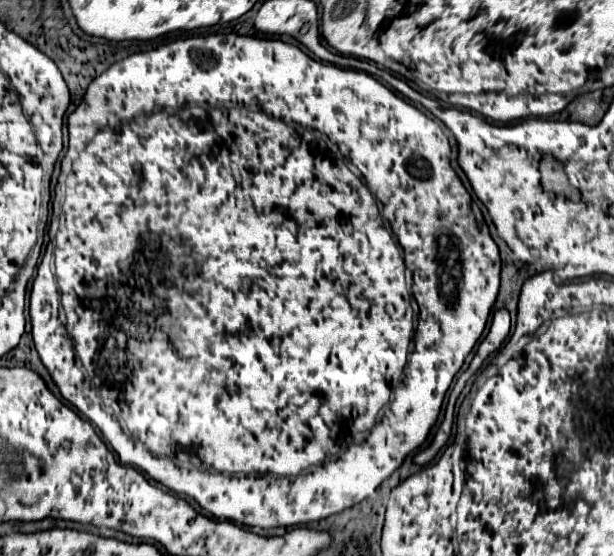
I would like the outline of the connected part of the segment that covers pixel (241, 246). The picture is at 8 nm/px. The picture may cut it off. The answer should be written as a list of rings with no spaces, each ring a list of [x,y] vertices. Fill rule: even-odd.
[[[210,33],[210,34],[208,34],[208,35],[204,35],[204,36],[203,36],[203,35],[202,35],[202,36],[201,36],[201,35],[198,35],[198,36],[194,36],[194,37],[188,37],[188,38],[184,38],[184,39],[177,39],[177,40],[175,40],[175,41],[174,41],[174,43],[170,43],[170,45],[164,45],[164,47],[158,47],[158,49],[152,49],[152,51],[144,51],[144,53],[136,53],[136,55],[130,55],[130,57],[126,57],[126,59],[122,59],[122,61],[118,61],[118,63],[116,63],[116,65],[112,65],[112,67],[110,67],[110,69],[108,69],[108,71],[104,71],[104,73],[102,73],[102,75],[100,75],[100,77],[96,77],[96,79],[94,79],[94,81],[92,81],[92,83],[90,83],[90,85],[88,85],[88,89],[86,89],[86,93],[84,93],[84,99],[82,99],[82,103],[80,103],[80,105],[78,105],[78,107],[76,107],[76,111],[74,111],[74,113],[72,113],[72,115],[70,115],[70,127],[68,127],[68,131],[70,131],[70,149],[76,149],[76,151],[74,151],[74,155],[76,155],[76,157],[74,157],[74,159],[72,159],[72,173],[70,173],[70,175],[68,175],[68,177],[66,177],[66,201],[64,201],[64,205],[62,205],[62,211],[64,211],[64,215],[62,215],[62,217],[60,217],[60,229],[58,229],[58,235],[56,235],[56,247],[54,247],[54,249],[46,249],[46,251],[45,251],[45,255],[44,255],[44,258],[43,258],[43,260],[42,260],[42,262],[41,262],[41,264],[40,264],[40,265],[39,265],[39,267],[38,267],[38,269],[37,269],[37,275],[36,275],[36,277],[35,277],[35,279],[34,279],[34,283],[32,283],[32,291],[30,291],[30,317],[32,317],[32,337],[34,337],[34,343],[36,343],[36,351],[38,351],[38,355],[40,355],[40,359],[42,359],[42,363],[44,363],[44,365],[46,365],[46,369],[48,369],[48,371],[50,371],[50,375],[52,375],[52,379],[54,379],[54,383],[56,383],[56,385],[58,385],[58,389],[60,389],[60,393],[62,393],[62,397],[64,397],[64,399],[66,399],[66,401],[70,401],[70,403],[72,403],[72,405],[74,405],[74,407],[76,407],[76,409],[78,409],[78,411],[80,411],[80,413],[82,413],[82,415],[84,415],[84,417],[86,417],[86,419],[88,419],[88,421],[90,421],[90,423],[96,423],[96,427],[98,427],[98,429],[100,429],[100,431],[102,431],[102,435],[104,435],[104,437],[106,437],[106,441],[108,441],[108,443],[110,443],[110,447],[112,447],[112,449],[114,449],[114,451],[116,451],[116,453],[118,453],[118,457],[120,457],[120,463],[124,463],[124,465],[134,465],[134,467],[138,467],[138,469],[142,469],[142,471],[144,471],[144,473],[148,473],[148,475],[150,475],[150,477],[152,477],[152,479],[156,479],[156,481],[158,481],[158,483],[162,483],[162,485],[166,485],[166,487],[168,487],[168,489],[170,489],[170,491],[174,491],[174,493],[178,493],[178,495],[188,495],[188,497],[192,497],[192,499],[194,499],[194,501],[196,501],[196,503],[198,503],[198,505],[200,505],[200,507],[202,507],[202,509],[204,509],[204,511],[206,511],[206,512],[207,512],[207,513],[208,513],[208,514],[209,514],[209,515],[211,515],[211,516],[212,516],[212,517],[214,517],[214,518],[216,518],[216,520],[217,520],[217,521],[230,521],[230,522],[232,522],[232,523],[236,523],[236,525],[248,525],[248,527],[262,527],[262,529],[270,529],[270,528],[274,528],[274,527],[290,527],[290,526],[294,526],[294,525],[299,525],[299,524],[300,524],[300,523],[301,523],[301,524],[308,524],[308,523],[312,523],[312,522],[315,522],[315,521],[320,521],[320,520],[321,520],[321,519],[324,519],[324,517],[330,517],[330,515],[334,515],[334,513],[340,513],[340,511],[344,511],[344,509],[348,509],[348,507],[352,507],[352,505],[356,505],[356,503],[360,503],[360,501],[364,501],[364,499],[368,499],[368,497],[370,497],[370,495],[372,495],[372,493],[374,493],[374,491],[376,491],[376,487],[378,487],[378,485],[380,485],[380,483],[382,483],[382,481],[384,481],[384,479],[388,479],[388,477],[390,477],[390,475],[392,475],[392,473],[394,473],[394,471],[396,471],[396,469],[398,469],[398,467],[400,467],[400,465],[402,465],[402,461],[404,461],[404,459],[406,459],[406,455],[410,455],[410,453],[412,453],[412,451],[416,451],[416,449],[418,449],[418,447],[420,447],[420,445],[422,445],[422,443],[424,443],[424,441],[426,441],[426,437],[428,437],[428,433],[430,433],[430,429],[432,429],[432,425],[434,425],[434,423],[436,423],[436,419],[438,419],[438,413],[440,413],[440,407],[442,407],[442,401],[444,401],[444,395],[446,395],[446,391],[448,391],[448,387],[450,387],[450,383],[452,383],[452,379],[454,379],[454,375],[456,375],[456,373],[458,373],[458,371],[460,371],[460,367],[462,367],[462,363],[464,363],[464,359],[466,359],[466,355],[468,355],[468,353],[470,353],[470,351],[472,351],[472,347],[474,347],[474,345],[476,345],[476,341],[478,341],[478,339],[480,339],[480,335],[482,335],[482,331],[484,331],[484,327],[486,327],[486,321],[488,321],[488,315],[490,315],[490,309],[492,309],[492,305],[494,305],[494,301],[496,301],[496,295],[498,295],[498,287],[500,287],[500,255],[498,255],[498,247],[496,247],[496,243],[492,243],[492,241],[488,241],[488,239],[484,239],[484,235],[482,235],[482,229],[480,229],[480,227],[478,227],[478,223],[476,223],[476,217],[474,217],[474,215],[472,215],[472,199],[470,199],[470,195],[468,195],[468,191],[466,191],[466,187],[464,187],[464,185],[462,185],[462,181],[460,181],[460,179],[458,179],[458,175],[456,175],[456,171],[452,171],[452,167],[450,167],[450,143],[448,143],[448,133],[447,133],[447,131],[446,131],[446,129],[445,129],[445,127],[444,127],[444,126],[443,126],[443,125],[442,125],[442,123],[441,123],[441,122],[439,122],[439,121],[438,121],[438,120],[436,120],[436,119],[430,119],[430,117],[428,117],[428,115],[424,115],[424,113],[422,113],[422,111],[418,111],[418,109],[416,109],[416,107],[414,107],[414,105],[412,105],[412,103],[408,103],[408,101],[404,101],[404,99],[402,99],[402,97],[400,97],[400,95],[396,95],[396,93],[394,93],[394,91],[390,91],[390,89],[388,89],[388,87],[386,87],[386,85],[382,85],[382,83],[380,83],[380,81],[376,81],[376,79],[374,79],[374,77],[370,77],[370,75],[366,75],[366,73],[362,73],[362,71],[354,71],[354,69],[342,69],[342,67],[336,67],[336,65],[328,65],[328,63],[320,63],[320,61],[316,61],[316,59],[312,59],[312,57],[310,57],[310,55],[306,55],[306,53],[304,53],[304,51],[302,51],[302,49],[298,49],[298,47],[294,47],[294,45],[288,45],[288,43],[286,43],[286,42],[284,42],[284,41],[280,41],[280,39],[274,39],[274,38],[271,38],[271,37],[269,37],[269,38],[266,38],[266,37],[264,37],[264,38],[259,38],[259,37],[246,37],[246,35],[236,35],[236,33],[227,33],[227,34],[224,34],[224,33]],[[352,167],[354,167],[354,169],[358,169],[358,173],[360,173],[360,175],[362,175],[362,179],[360,179],[360,177],[356,177],[356,175],[354,175],[354,173],[352,173]],[[242,169],[244,169],[244,171],[248,171],[248,175],[246,175],[246,179],[248,179],[248,181],[246,181],[246,183],[244,183],[244,181],[242,181],[242,175],[240,175],[240,183],[238,183],[238,171],[240,171],[240,173],[242,173]],[[242,183],[244,183],[244,185],[248,185],[248,191],[244,191],[244,195],[248,195],[248,201],[244,201],[244,203],[240,203],[240,201],[238,201],[238,199],[240,199],[240,193],[242,193],[242,191],[240,191],[240,187],[242,187]],[[374,197],[376,197],[376,199],[378,199],[378,201],[380,201],[380,203],[382,203],[382,205],[381,205],[381,206],[382,206],[382,215],[380,215],[380,213],[378,213],[378,207],[376,207],[376,201],[374,201]],[[382,216],[383,216],[383,218],[384,218],[384,219],[385,219],[385,220],[386,220],[386,221],[388,221],[388,223],[389,223],[389,226],[390,226],[390,229],[391,229],[391,231],[392,231],[392,233],[394,233],[394,237],[396,237],[396,239],[398,239],[398,243],[400,243],[400,245],[402,245],[402,249],[404,249],[404,255],[406,255],[406,257],[404,257],[404,259],[402,259],[402,255],[400,255],[400,253],[398,253],[398,247],[396,247],[396,243],[394,243],[394,239],[392,239],[392,233],[390,233],[390,229],[388,229],[388,231],[386,231],[386,229],[384,229],[384,226],[386,226],[386,225],[385,225],[385,223],[386,223],[386,221],[384,221],[384,225],[382,225]],[[405,263],[406,263],[406,265],[408,265],[408,269],[410,269],[410,271],[412,271],[412,277],[414,277],[414,299],[416,299],[416,303],[418,303],[418,307],[420,307],[420,313],[418,313],[418,327],[416,327],[416,333],[414,333],[414,331],[413,331],[413,329],[414,329],[414,324],[413,324],[413,311],[412,311],[412,308],[411,308],[411,293],[410,293],[410,291],[407,291],[407,287],[406,287],[406,280],[405,280],[405,269],[406,269],[406,266],[405,266]],[[60,293],[62,293],[62,307],[64,307],[64,313],[66,313],[66,327],[64,327],[64,325],[62,325],[62,321],[60,321],[60,317],[58,317],[58,309],[60,309],[60,304],[61,304],[61,301],[60,301],[60,300],[61,300],[61,296],[60,296]],[[412,335],[414,335],[414,351],[412,351],[412,355],[408,355],[408,345],[410,345],[410,341],[412,341]],[[74,351],[76,351],[76,355],[78,355],[78,357],[80,357],[80,361],[82,361],[82,365],[84,365],[84,371],[82,371],[82,369],[80,369],[80,367],[78,367],[78,365],[76,365],[76,355],[74,355]]]

